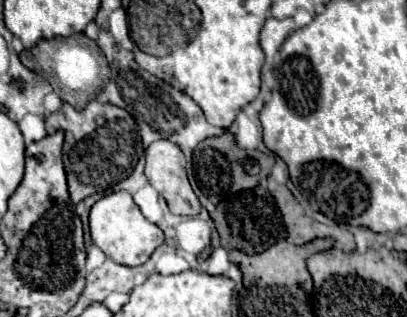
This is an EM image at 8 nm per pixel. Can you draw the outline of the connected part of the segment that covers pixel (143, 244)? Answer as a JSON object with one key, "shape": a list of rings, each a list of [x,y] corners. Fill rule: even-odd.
{"shape":[[[124,190],[112,192],[100,198],[90,210],[90,236],[92,244],[96,244],[110,260],[124,264],[124,266],[140,266],[144,264],[150,254],[164,242],[164,232],[148,222],[140,208],[134,204],[132,196]]]}

